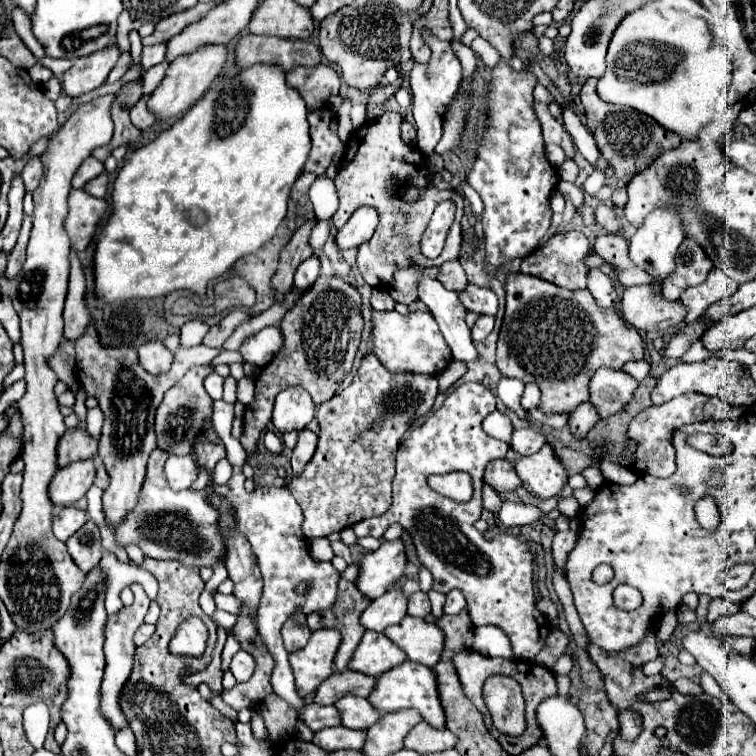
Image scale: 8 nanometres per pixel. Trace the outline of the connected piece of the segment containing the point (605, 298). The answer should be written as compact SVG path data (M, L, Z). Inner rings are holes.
M592 268L588 274L588 290L592 292L592 296L596 296L596 302L604 308L614 308L620 302L614 280L600 272L598 268Z

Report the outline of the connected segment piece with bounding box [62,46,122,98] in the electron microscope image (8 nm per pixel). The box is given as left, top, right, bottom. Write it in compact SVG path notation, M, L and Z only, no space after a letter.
M106 46L98 52L92 52L88 56L80 56L68 72L62 76L62 88L68 96L76 98L84 92L90 92L104 84L106 76L114 68L114 64L120 58L118 46Z

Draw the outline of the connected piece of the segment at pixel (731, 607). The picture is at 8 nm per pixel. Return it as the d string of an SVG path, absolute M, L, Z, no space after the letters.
M714 598L712 604L710 604L710 610L708 610L708 616L706 616L706 622L712 622L720 616L726 616L726 614L736 614L740 608L724 598Z

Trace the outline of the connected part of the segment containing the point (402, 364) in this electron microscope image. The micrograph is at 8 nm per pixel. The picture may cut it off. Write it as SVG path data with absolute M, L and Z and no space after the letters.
M372 310L372 352L390 372L410 372L428 376L438 376L452 360L452 352L435 318L426 310L414 310L406 316L394 310Z

